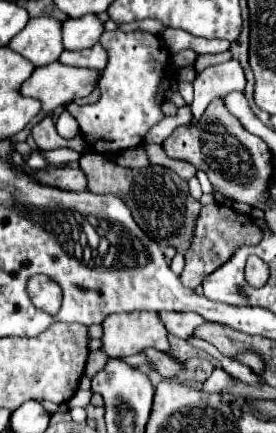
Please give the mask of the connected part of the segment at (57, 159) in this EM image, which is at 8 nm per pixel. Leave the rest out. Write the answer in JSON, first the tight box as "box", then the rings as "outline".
{"box":[40,148,81,166],"outline":[[[61,148],[53,151],[40,151],[48,165],[58,166],[67,162],[79,161],[81,154],[69,148]]]}

